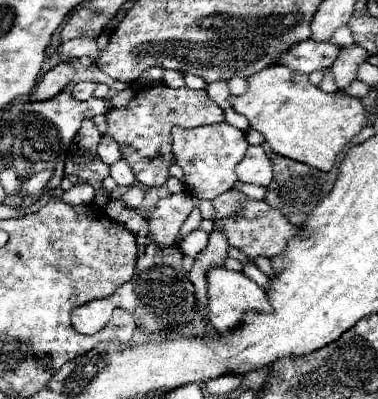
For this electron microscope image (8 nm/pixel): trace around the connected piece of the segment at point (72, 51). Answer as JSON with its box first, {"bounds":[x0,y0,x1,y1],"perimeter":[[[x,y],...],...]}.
{"bounds":[58,38,99,64],"perimeter":[[[77,38],[69,40],[58,48],[61,57],[80,58],[82,56],[90,56],[96,64],[99,60],[99,50],[96,40],[89,38]]]}

